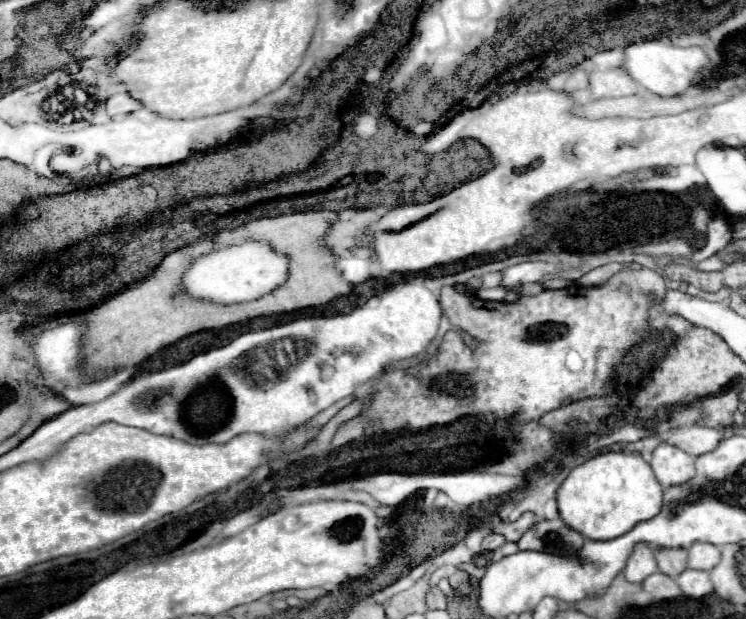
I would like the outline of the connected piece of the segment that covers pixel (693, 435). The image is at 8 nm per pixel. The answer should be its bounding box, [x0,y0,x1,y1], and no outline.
[667,425,723,457]

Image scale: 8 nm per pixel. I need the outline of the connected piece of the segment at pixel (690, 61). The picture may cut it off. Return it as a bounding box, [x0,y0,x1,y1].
[623,39,707,97]

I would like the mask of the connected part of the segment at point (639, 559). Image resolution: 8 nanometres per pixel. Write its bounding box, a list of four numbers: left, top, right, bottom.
[623,543,659,583]

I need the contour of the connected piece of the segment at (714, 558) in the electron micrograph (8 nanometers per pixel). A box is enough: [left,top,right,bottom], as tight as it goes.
[689,543,721,571]

